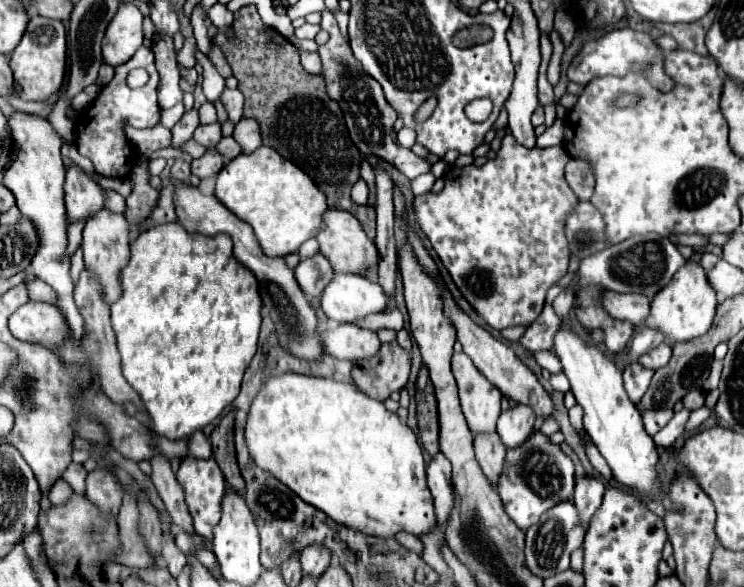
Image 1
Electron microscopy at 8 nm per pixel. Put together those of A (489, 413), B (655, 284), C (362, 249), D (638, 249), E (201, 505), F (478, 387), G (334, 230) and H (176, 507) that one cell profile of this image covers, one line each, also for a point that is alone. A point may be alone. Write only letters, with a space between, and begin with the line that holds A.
A F
B D
C G
E
H

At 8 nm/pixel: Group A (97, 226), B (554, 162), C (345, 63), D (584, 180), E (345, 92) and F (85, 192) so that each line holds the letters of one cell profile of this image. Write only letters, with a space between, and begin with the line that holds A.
A
B
C E
D
F

